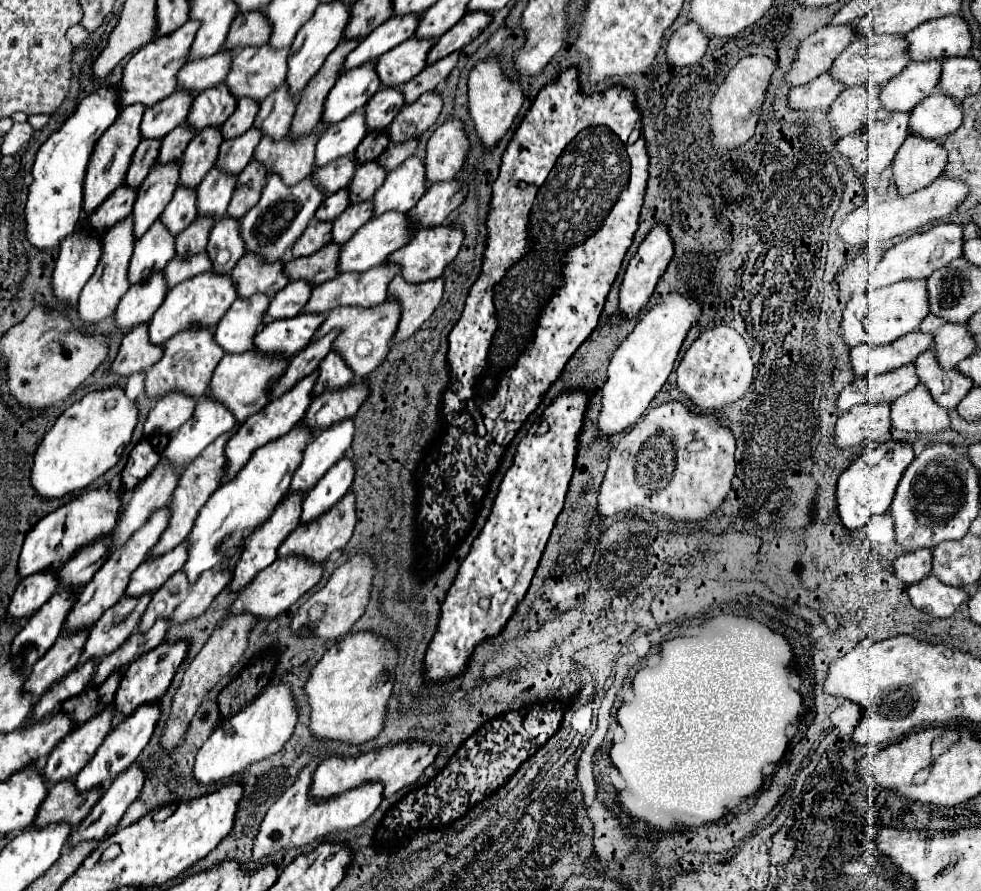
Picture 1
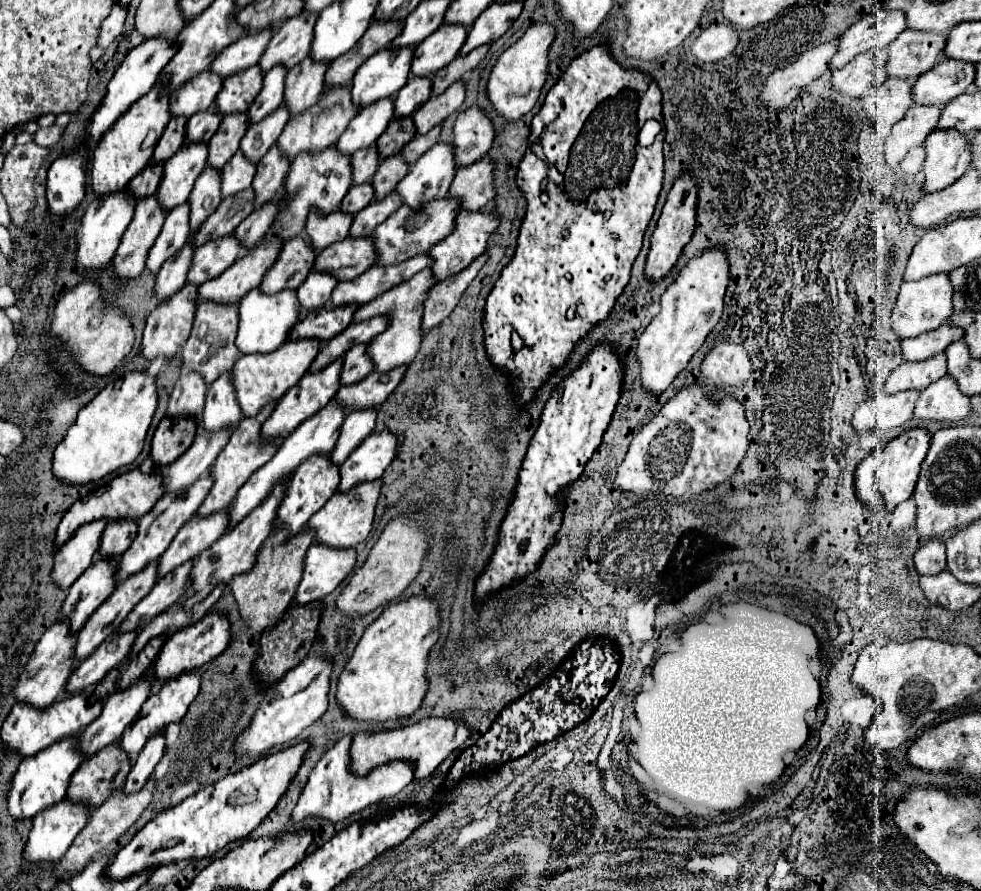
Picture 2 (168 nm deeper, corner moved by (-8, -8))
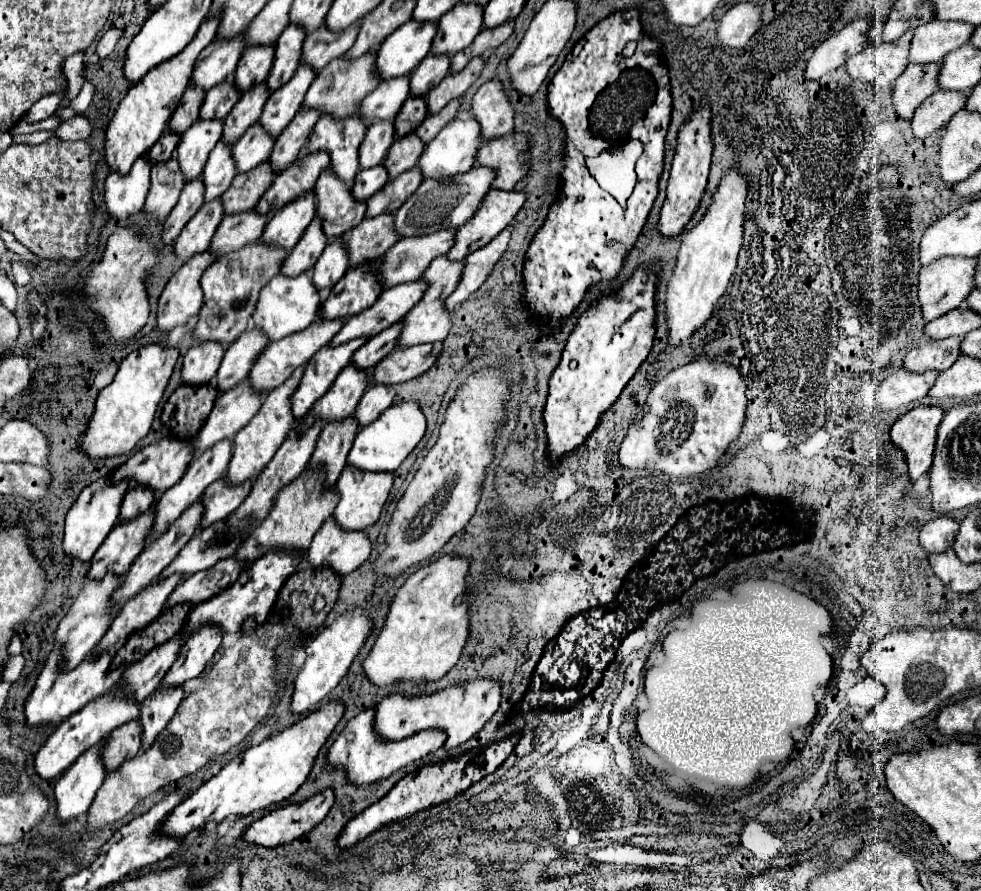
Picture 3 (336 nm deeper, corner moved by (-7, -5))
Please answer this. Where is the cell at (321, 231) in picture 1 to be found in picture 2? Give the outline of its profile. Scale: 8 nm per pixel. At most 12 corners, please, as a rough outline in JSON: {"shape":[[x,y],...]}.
{"shape":[[341,211],[309,219],[309,245],[323,251],[349,235],[353,215]]}

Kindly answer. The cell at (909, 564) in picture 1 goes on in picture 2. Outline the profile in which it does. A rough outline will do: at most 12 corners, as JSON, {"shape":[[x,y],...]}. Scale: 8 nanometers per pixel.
{"shape":[[929,541],[913,555],[919,575],[945,571],[943,541]]}

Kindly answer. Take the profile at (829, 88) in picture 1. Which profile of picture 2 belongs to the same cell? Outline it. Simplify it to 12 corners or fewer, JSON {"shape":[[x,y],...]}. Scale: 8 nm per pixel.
{"shape":[[857,55],[831,77],[833,89],[857,99],[887,81],[885,63]]}

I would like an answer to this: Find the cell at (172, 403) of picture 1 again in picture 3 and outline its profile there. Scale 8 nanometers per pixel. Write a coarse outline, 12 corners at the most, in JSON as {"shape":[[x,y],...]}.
{"shape":[[216,340],[192,346],[184,356],[182,382],[208,384],[224,346]]}

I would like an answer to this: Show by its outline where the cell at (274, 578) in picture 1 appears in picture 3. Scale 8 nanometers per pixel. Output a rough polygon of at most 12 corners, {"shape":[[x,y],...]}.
{"shape":[[330,516],[308,548],[312,568],[346,576],[368,560],[364,530]]}

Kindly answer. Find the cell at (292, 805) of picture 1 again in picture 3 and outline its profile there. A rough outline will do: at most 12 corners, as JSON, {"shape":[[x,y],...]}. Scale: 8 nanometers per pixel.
{"shape":[[362,710],[328,750],[356,786],[388,778],[438,750],[444,730],[400,742],[376,734]]}

